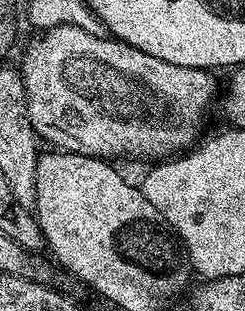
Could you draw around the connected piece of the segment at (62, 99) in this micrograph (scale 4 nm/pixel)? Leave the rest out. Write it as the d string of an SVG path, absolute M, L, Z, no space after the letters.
M54 26L42 31L27 46L27 51L23 54L23 66L21 73L25 92L27 93L27 107L31 123L36 135L44 143L52 147L65 150L69 154L84 154L94 158L104 160L116 160L115 158L151 158L150 160L166 160L174 158L194 147L200 141L199 133L203 130L203 125L207 122L207 113L211 110L211 105L215 102L215 93L220 93L221 86L215 83L215 74L210 70L201 68L185 68L181 64L169 64L169 60L157 60L157 56L149 56L129 44L119 41L118 38L110 36L100 36L85 32L79 26Z

